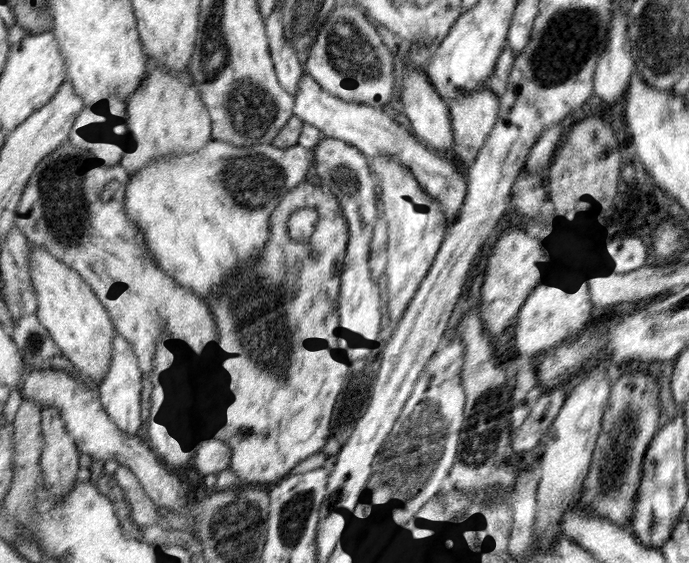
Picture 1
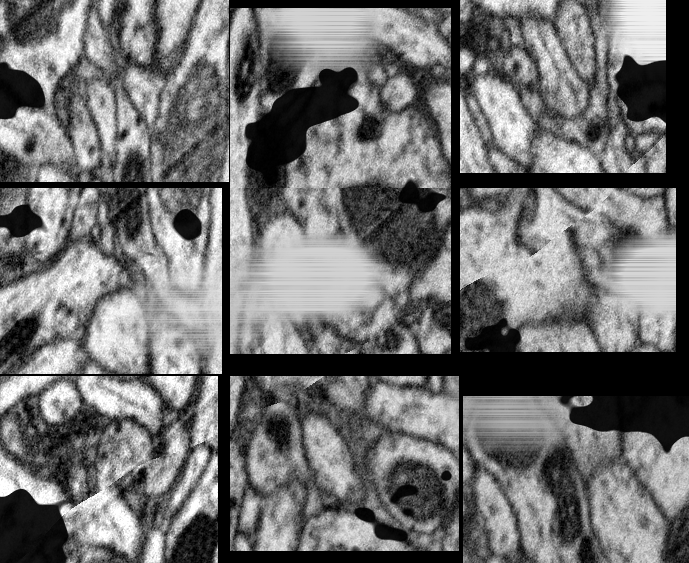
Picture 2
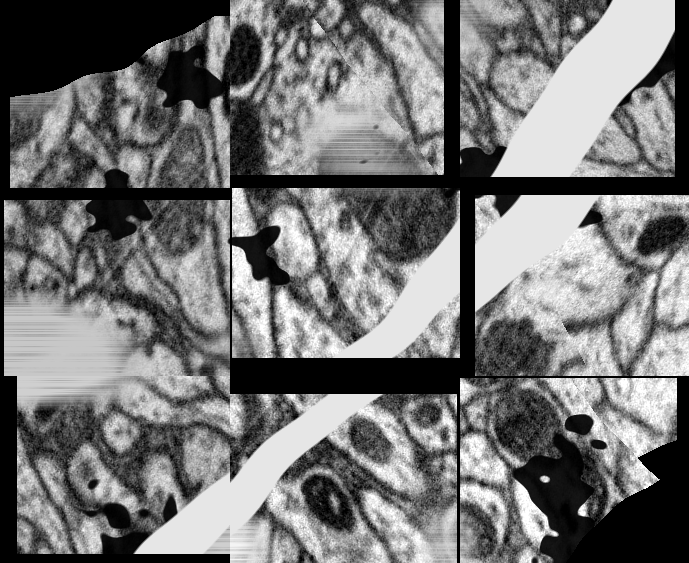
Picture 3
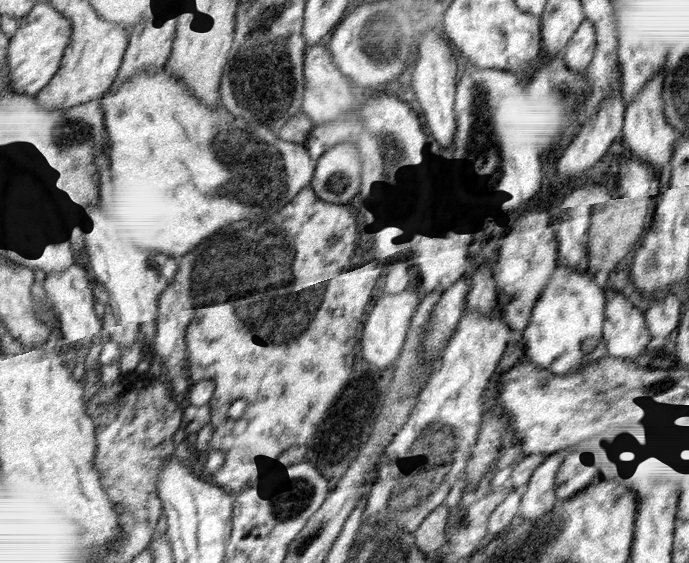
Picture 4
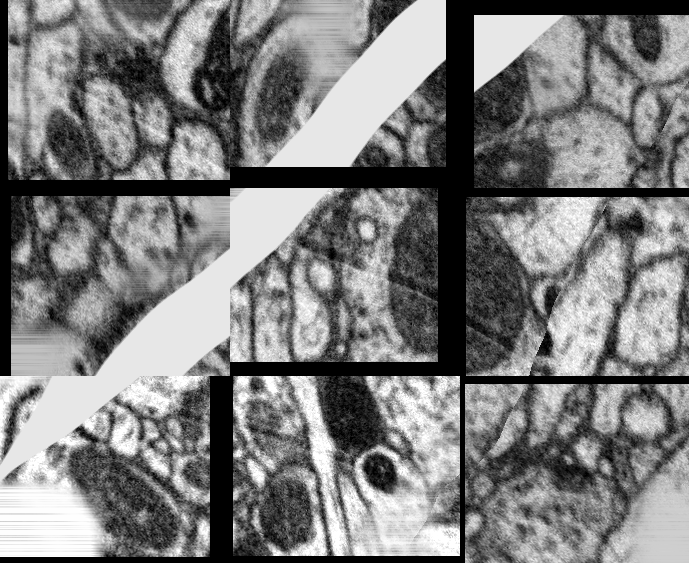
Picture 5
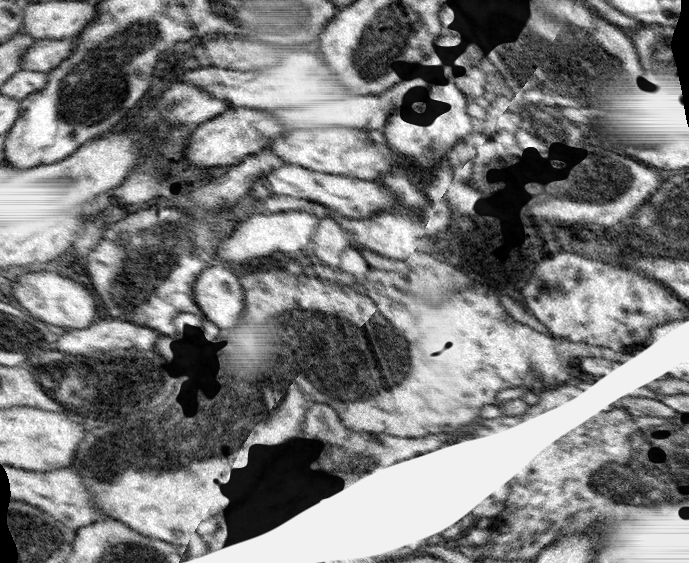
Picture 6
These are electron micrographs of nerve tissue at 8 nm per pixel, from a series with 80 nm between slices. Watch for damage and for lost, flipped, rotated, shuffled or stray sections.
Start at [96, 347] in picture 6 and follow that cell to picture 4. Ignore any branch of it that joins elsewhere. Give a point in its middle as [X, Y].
[327, 96]

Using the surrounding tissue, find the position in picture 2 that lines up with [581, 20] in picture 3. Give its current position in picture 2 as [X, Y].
[654, 130]

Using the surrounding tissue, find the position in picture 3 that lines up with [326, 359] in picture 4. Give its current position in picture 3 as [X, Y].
[292, 169]

